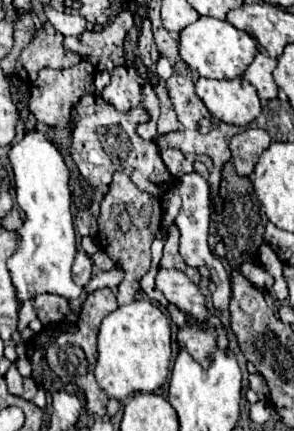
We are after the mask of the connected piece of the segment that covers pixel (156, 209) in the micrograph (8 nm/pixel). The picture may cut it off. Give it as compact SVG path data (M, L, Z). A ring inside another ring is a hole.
M116 173L110 191L106 193L102 207L100 207L100 233L98 233L98 241L102 251L108 253L108 257L114 261L114 265L118 269L122 269L124 281L118 285L118 305L126 305L130 301L134 301L136 293L140 291L140 279L146 275L146 271L150 269L150 243L156 237L156 231L160 227L162 221L162 207L160 201L154 199L150 193L140 191L130 177L126 177L124 173ZM120 213L130 213L130 233L122 233L118 229L118 217Z

